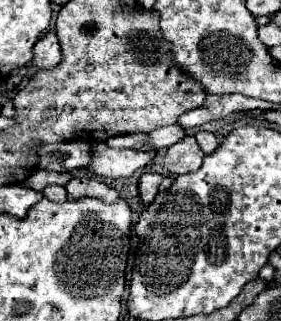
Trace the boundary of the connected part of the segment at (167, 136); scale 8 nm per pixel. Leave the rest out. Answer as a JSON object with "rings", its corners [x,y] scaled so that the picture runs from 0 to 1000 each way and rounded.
{"rings":[[[605,389],[605,396],[555,396],[548,408],[527,414],[527,452],[541,464],[577,464],[577,458],[605,458],[626,439],[641,439],[662,421],[662,408],[633,389]]]}

